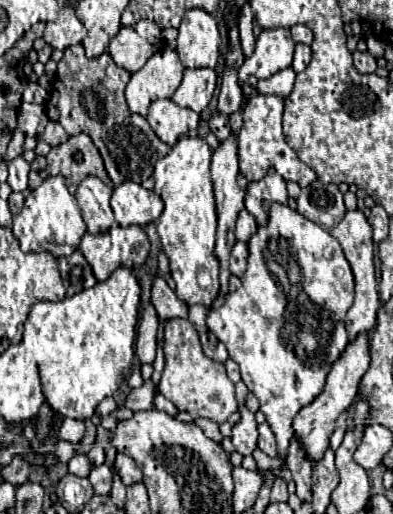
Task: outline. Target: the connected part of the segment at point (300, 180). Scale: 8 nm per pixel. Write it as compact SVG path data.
M255 95L245 107L243 127L239 131L239 171L247 181L261 181L271 169L275 169L285 181L295 181L299 187L309 187L317 181L317 173L305 165L297 153L287 145L281 131L285 99L279 95Z

